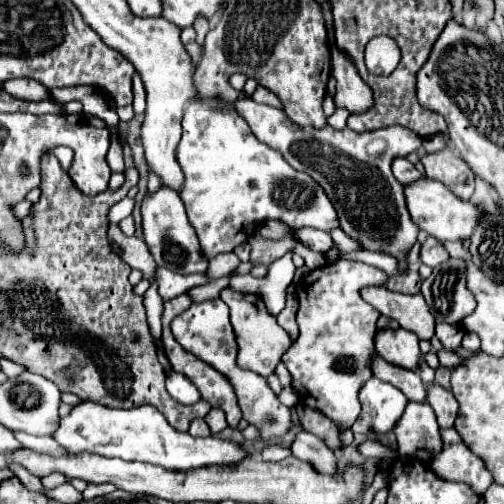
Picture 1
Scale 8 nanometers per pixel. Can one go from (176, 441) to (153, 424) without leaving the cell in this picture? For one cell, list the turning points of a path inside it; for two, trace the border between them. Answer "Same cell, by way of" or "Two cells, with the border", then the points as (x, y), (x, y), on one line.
Same cell, by way of (163, 431)

